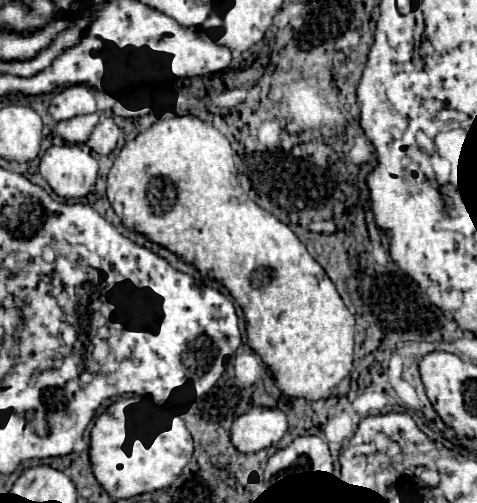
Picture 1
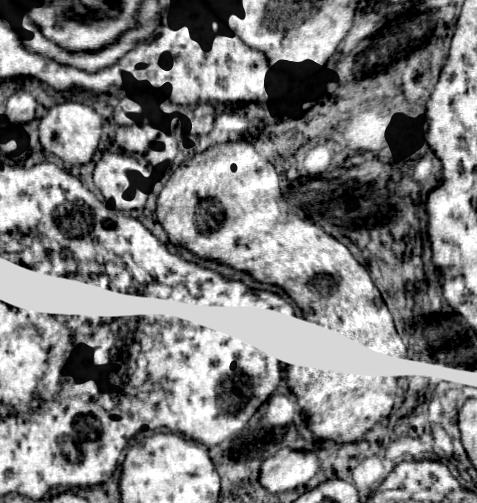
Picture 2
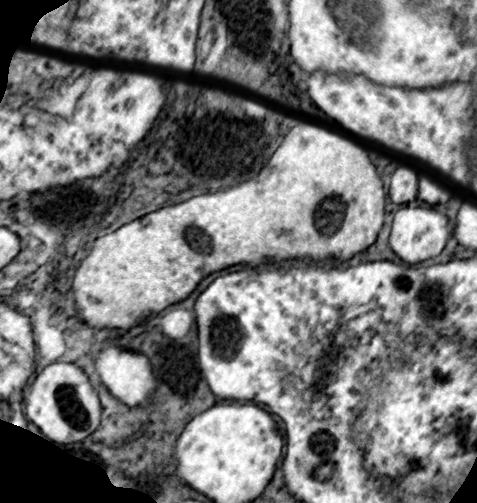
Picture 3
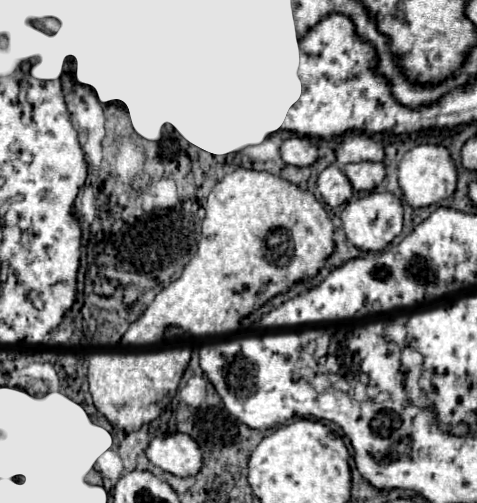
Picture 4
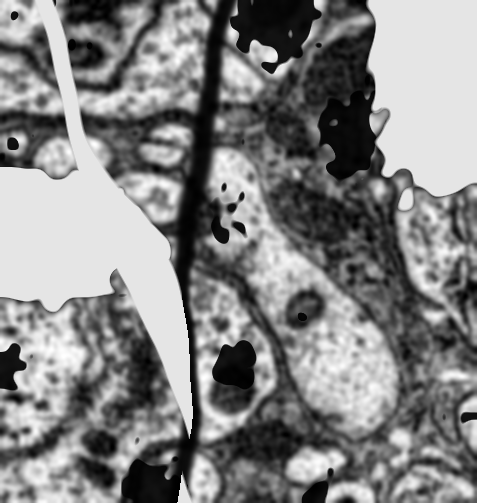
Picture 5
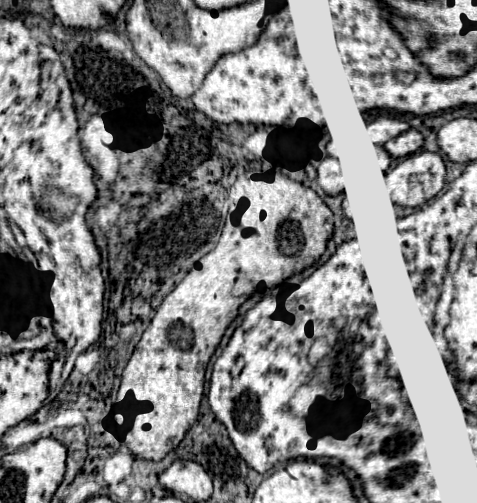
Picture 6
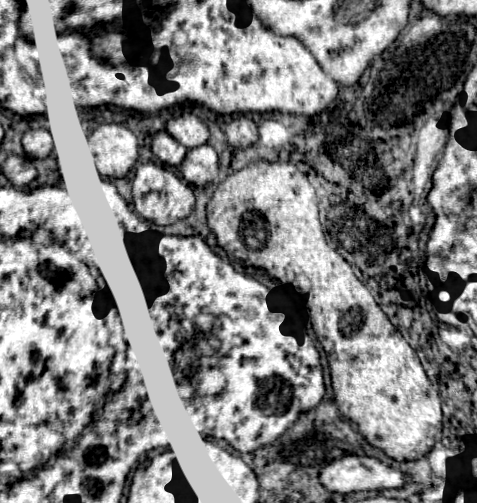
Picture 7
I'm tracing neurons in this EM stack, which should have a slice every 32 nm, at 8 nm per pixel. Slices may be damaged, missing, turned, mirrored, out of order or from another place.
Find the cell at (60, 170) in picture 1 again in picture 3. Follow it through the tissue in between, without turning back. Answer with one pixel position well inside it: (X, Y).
(414, 234)

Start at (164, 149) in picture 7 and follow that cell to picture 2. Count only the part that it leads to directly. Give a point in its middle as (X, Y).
(135, 139)

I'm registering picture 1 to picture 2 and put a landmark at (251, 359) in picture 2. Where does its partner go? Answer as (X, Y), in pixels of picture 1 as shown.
(211, 320)

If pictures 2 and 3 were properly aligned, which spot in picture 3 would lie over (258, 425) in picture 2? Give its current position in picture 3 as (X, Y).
(187, 348)

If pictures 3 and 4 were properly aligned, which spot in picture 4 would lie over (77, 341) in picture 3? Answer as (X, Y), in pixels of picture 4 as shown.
(128, 449)

